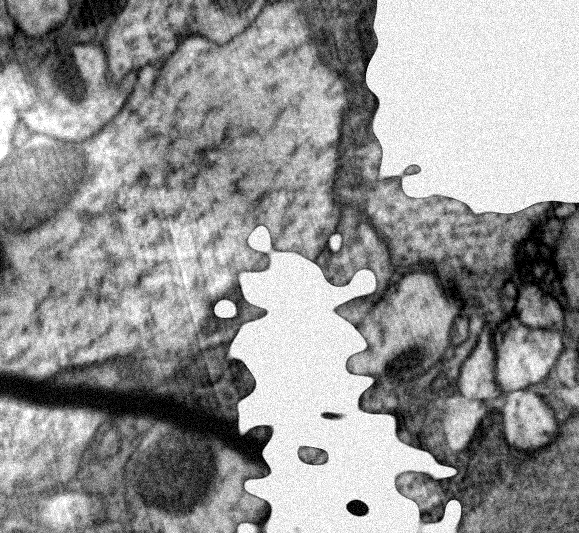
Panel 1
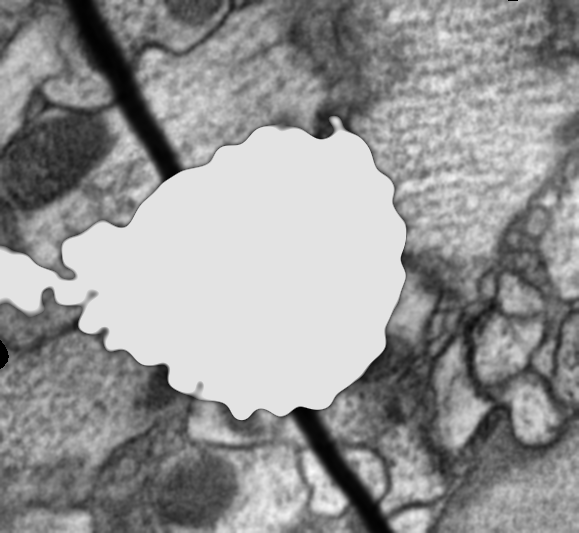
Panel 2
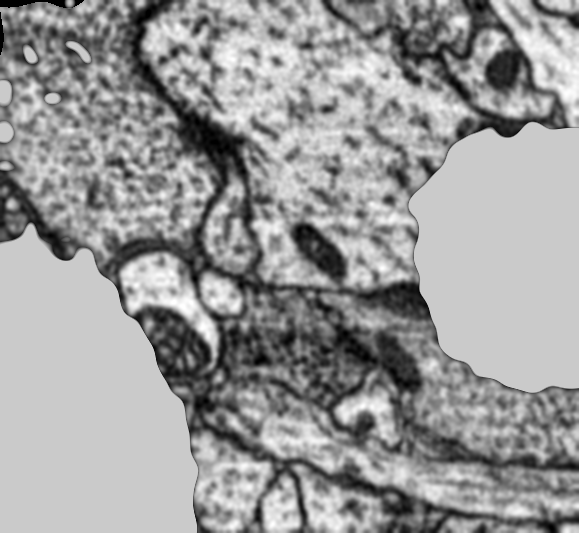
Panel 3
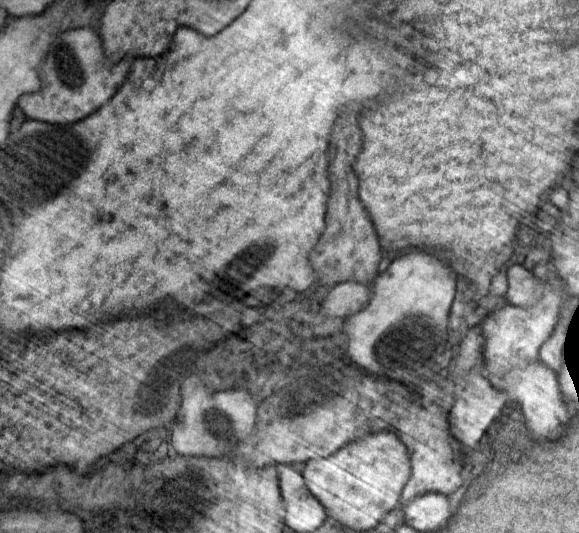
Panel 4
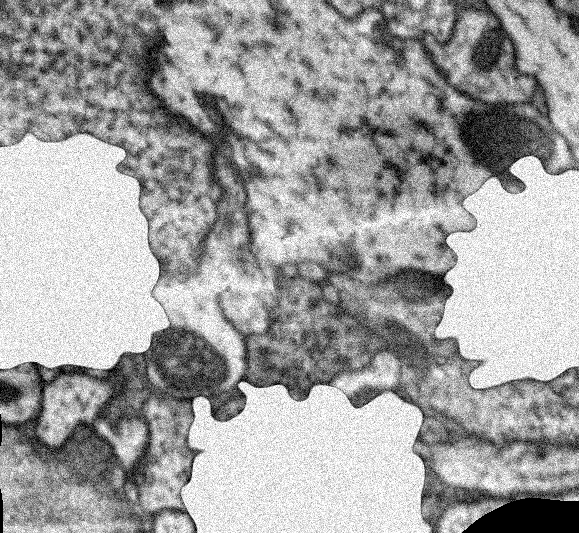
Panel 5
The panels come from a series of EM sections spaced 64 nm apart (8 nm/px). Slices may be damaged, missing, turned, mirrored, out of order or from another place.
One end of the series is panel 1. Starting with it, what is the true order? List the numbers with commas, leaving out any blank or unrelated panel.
1, 2, 4, 5, 3

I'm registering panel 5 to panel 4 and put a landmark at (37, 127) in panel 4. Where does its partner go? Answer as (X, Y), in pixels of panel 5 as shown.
(522, 109)

